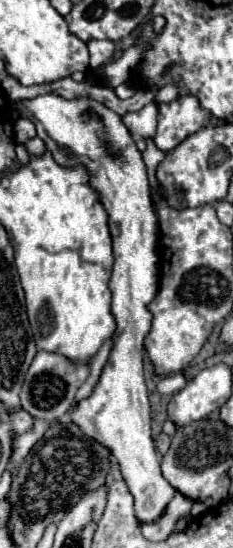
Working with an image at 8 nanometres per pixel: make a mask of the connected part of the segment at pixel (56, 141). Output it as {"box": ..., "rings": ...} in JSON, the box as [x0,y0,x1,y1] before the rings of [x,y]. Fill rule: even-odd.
{"box":[18,94,176,524],"rings":[[[42,94],[18,102],[18,110],[36,124],[38,136],[58,164],[84,164],[88,168],[90,184],[100,192],[100,200],[108,212],[116,258],[110,280],[112,314],[116,318],[114,346],[94,392],[72,408],[70,418],[86,436],[110,450],[134,498],[134,514],[138,522],[150,524],[164,514],[176,490],[166,482],[160,470],[150,434],[148,390],[142,376],[144,338],[152,320],[148,304],[158,292],[158,256],[154,252],[158,242],[158,216],[150,200],[146,166],[128,128],[120,122],[120,116],[92,98],[66,100],[56,94]]]}

